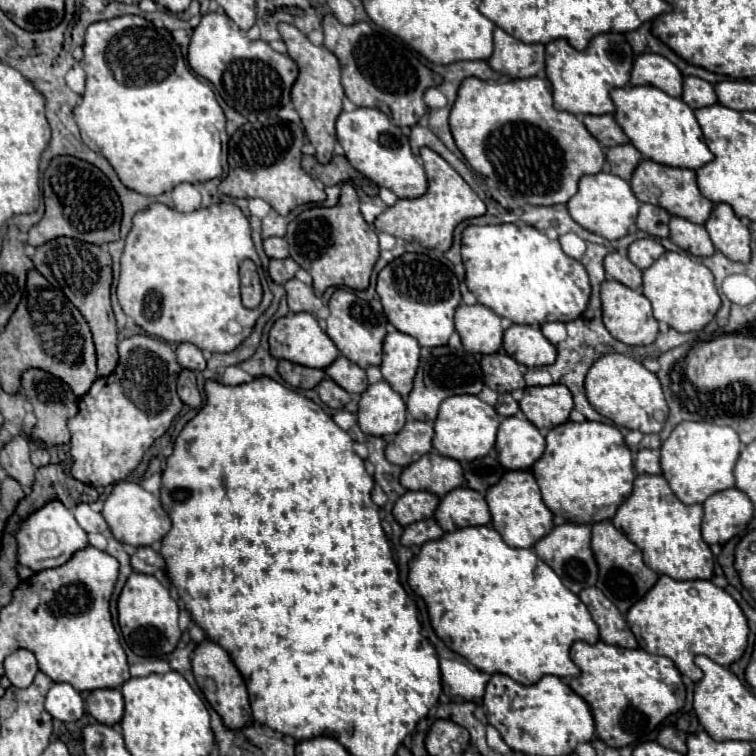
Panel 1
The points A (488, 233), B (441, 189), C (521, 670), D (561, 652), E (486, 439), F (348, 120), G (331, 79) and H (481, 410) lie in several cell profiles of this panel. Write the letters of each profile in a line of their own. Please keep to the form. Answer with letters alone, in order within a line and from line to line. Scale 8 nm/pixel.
A
B
C D
E H
F
G

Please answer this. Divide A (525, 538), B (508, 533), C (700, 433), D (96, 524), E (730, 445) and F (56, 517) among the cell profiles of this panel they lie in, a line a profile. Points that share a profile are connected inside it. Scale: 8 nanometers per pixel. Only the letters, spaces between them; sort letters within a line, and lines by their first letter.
A B
C E
D
F

